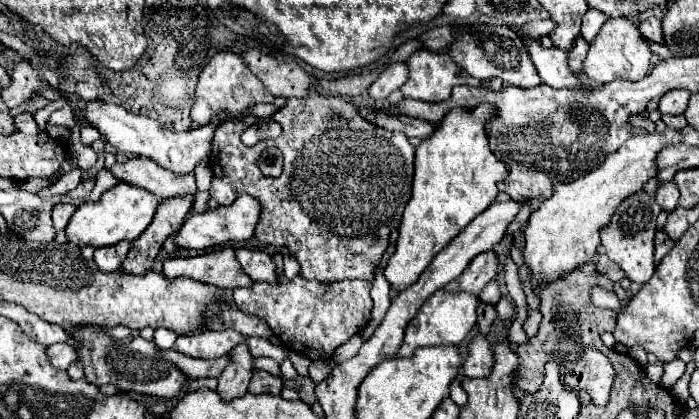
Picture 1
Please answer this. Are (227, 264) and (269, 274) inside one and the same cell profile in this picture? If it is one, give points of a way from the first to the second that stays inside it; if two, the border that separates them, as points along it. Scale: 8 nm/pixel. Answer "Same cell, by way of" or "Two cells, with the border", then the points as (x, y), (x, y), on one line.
Two cells, with the border (234, 249), (236, 260), (238, 260), (238, 262), (240, 263), (242, 270), (244, 270), (245, 272), (245, 275), (248, 275), (253, 281)

